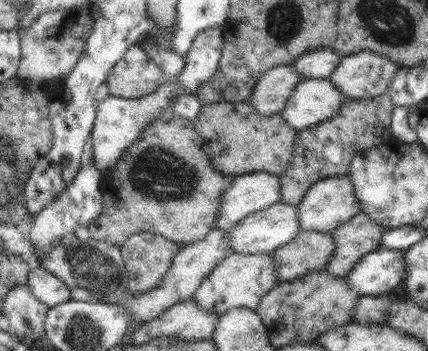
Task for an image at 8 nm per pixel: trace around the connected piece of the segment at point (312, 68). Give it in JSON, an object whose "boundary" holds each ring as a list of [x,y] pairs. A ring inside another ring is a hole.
{"boundary":[[[333,48],[307,51],[291,64],[303,79],[329,79],[339,66],[340,56]]]}

